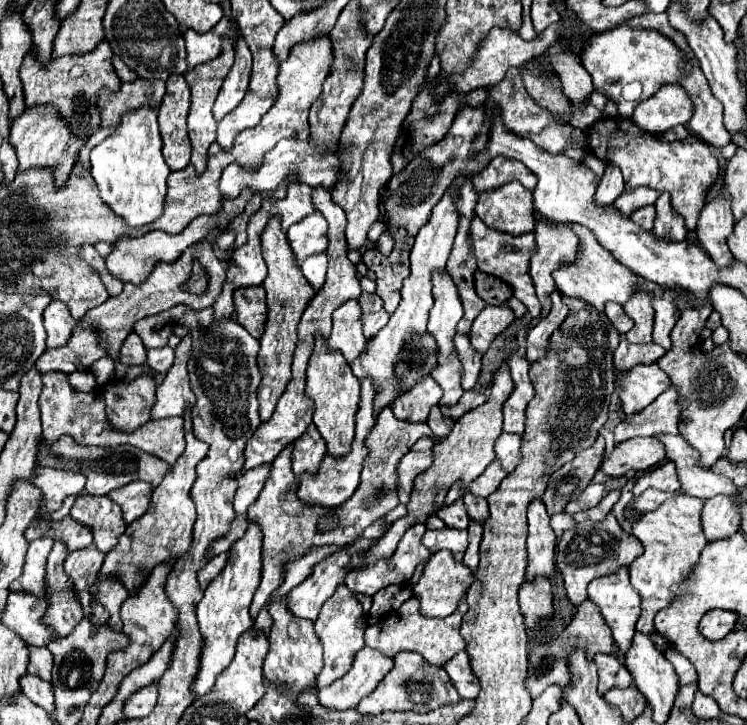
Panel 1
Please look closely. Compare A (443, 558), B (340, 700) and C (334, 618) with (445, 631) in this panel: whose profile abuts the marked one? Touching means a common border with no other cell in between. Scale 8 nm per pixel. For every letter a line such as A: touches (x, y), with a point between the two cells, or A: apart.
A: touches (430, 616)
B: touches (379, 650)
C: touches (364, 636)

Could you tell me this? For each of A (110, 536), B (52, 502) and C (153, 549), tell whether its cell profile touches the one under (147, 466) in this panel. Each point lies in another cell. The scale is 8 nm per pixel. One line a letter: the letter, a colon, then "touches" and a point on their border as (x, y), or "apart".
A: touches (95, 495)
B: touches (68, 469)
C: touches (163, 477)

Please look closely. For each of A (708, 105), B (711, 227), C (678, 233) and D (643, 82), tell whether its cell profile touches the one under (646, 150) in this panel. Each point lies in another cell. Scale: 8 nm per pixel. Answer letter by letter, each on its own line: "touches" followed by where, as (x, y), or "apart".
A: touches (700, 138)
B: touches (699, 215)
C: touches (676, 210)
D: touches (624, 117)

